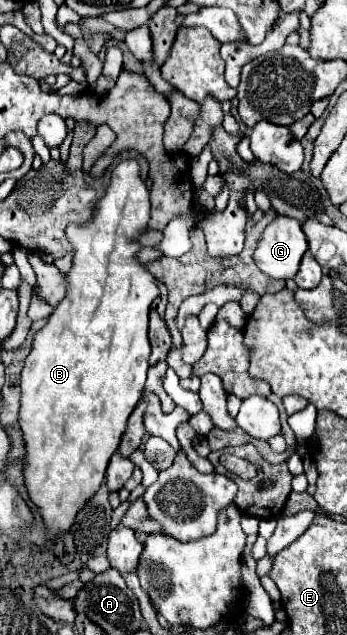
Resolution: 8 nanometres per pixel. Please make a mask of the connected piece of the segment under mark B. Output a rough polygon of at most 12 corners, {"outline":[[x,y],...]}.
{"outline":[[137,160],[69,226],[67,296],[21,370],[47,538],[141,400],[155,278]]}

